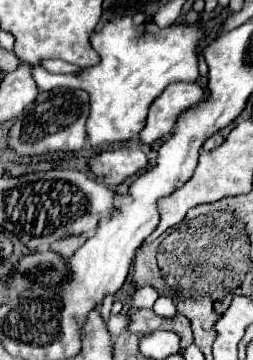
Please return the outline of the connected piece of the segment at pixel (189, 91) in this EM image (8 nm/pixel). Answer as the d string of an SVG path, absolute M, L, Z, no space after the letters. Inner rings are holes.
M174 83L154 101L148 113L146 127L140 131L140 141L152 145L156 139L172 133L180 113L198 105L204 99L204 89L198 83Z

